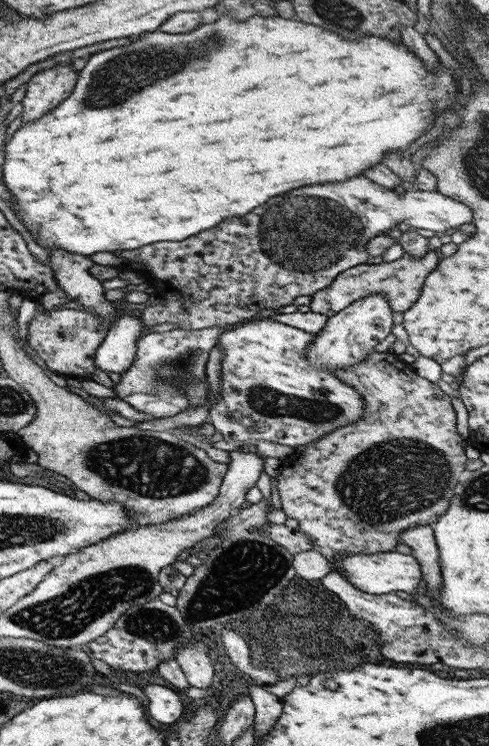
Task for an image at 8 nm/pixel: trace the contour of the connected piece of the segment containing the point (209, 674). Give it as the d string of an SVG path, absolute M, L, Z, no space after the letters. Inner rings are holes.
M198 638L197 641L188 642L176 652L175 659L180 663L187 681L194 688L207 689L213 685L215 663L210 658L209 651L207 644Z

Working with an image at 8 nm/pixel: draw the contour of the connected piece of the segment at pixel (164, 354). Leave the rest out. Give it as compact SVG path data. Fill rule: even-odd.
M244 319L229 325L215 326L204 329L186 330L173 329L167 332L149 333L140 338L134 363L126 372L120 374L119 383L112 387L116 396L128 401L136 410L146 412L154 418L176 416L190 408L186 392L182 392L183 384L190 384L206 379L206 364L210 351L216 347L216 342L222 332L246 324L250 319Z

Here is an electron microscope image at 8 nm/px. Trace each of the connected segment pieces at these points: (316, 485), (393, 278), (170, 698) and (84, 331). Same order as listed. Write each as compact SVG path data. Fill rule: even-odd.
M373 351L364 358L363 362L358 362L356 365L346 368L342 367L336 377L354 387L362 395L362 399L364 399L364 416L362 416L362 420L358 420L354 424L348 424L348 426L342 426L342 428L322 436L315 443L302 448L300 456L292 462L292 466L282 469L276 478L276 488L278 488L278 496L280 496L285 514L288 518L294 518L298 521L297 528L310 537L312 549L317 550L328 559L332 570L336 567L336 555L344 555L344 553L348 555L348 552L366 554L394 551L401 542L400 531L418 525L431 525L438 521L440 515L444 514L446 509L450 507L454 487L458 484L458 478L466 468L467 461L465 453L467 441L460 436L456 428L456 412L452 406L450 396L436 383L420 377L414 371L412 365L405 365L396 354Z
M438 250L431 251L426 257L412 259L409 255L404 254L395 262L382 262L381 264L361 264L338 274L336 279L323 290L314 292L309 304L312 312L334 316L336 312L344 310L354 301L369 296L374 293L385 293L392 312L404 312L410 308L420 297L426 278L438 266L442 257Z
M150 684L143 692L148 697L148 716L160 725L170 725L180 720L183 714L183 702L180 694L164 685Z
M64 308L48 313L37 312L28 324L28 344L49 370L66 378L74 376L83 379L94 374L97 349L101 347L111 325L110 321L104 321L90 311Z

